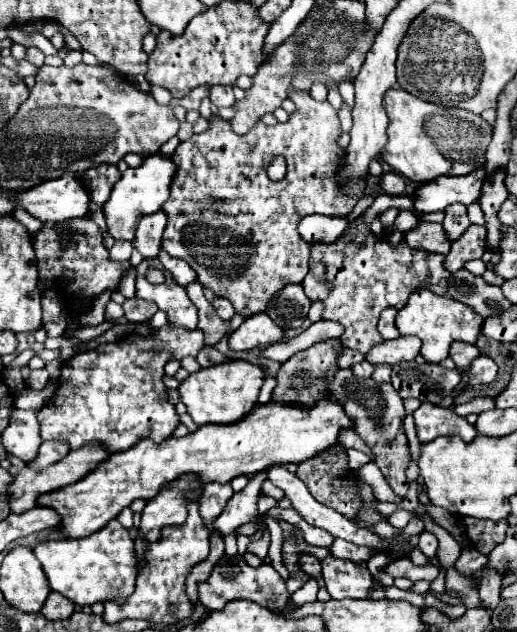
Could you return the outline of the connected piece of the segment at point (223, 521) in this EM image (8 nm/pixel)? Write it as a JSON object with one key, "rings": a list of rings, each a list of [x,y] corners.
{"rings":[[[257,473],[257,477],[251,477],[249,485],[243,491],[235,493],[227,501],[223,513],[213,521],[215,531],[227,535],[227,533],[235,531],[237,527],[241,527],[241,525],[245,525],[257,517],[257,497],[259,497],[263,479],[267,479],[267,475]]]}

